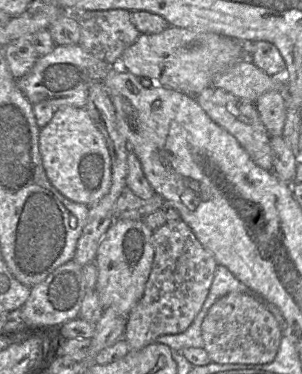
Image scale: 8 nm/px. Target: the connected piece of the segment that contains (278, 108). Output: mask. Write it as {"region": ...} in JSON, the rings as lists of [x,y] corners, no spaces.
{"region":[[[283,80],[280,90],[265,92],[255,101],[255,106],[269,136],[282,136],[286,120]]]}

